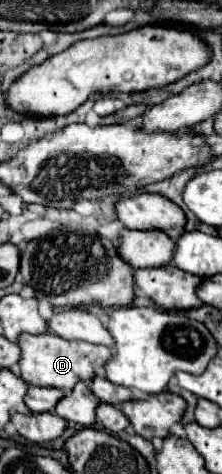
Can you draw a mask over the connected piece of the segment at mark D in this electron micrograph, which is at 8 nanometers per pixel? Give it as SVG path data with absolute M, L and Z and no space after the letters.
M45 333L45 335L21 335L19 339L21 347L21 359L19 359L19 371L23 381L29 385L39 387L57 387L71 391L75 383L85 381L89 383L95 377L95 369L103 367L111 359L111 349L103 345L91 345L81 341L67 341L57 335Z

